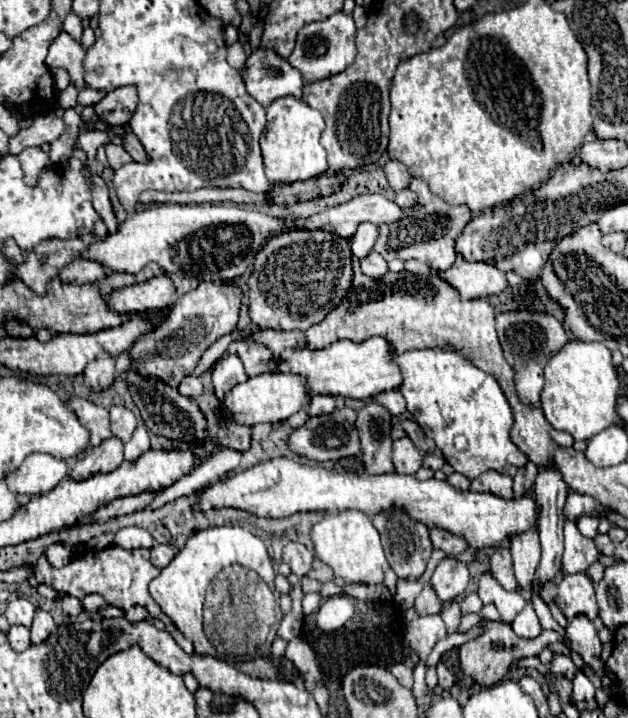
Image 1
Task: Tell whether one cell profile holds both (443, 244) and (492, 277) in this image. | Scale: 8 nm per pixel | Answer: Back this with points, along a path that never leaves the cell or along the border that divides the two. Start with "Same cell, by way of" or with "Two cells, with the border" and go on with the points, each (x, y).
Two cells, with the border (439, 273), (448, 270), (448, 268), (450, 268), (450, 266), (454, 264), (454, 260), (456, 259), (457, 255)

